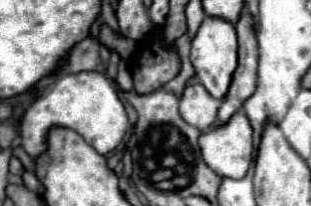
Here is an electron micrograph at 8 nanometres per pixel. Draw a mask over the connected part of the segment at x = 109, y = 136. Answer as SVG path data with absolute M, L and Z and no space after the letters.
M79 72L79 74L65 74L61 76L45 94L41 94L21 116L19 130L21 130L21 146L23 150L37 160L43 152L47 152L49 144L49 130L53 126L63 126L79 132L83 140L87 140L101 156L113 152L127 132L129 120L123 102L119 100L115 88L109 80L99 72Z

